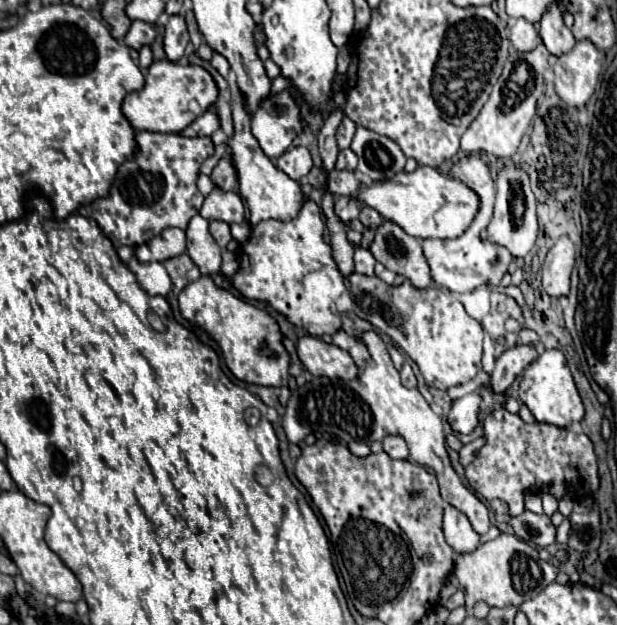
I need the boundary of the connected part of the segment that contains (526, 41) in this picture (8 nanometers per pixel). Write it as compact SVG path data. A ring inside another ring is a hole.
M519 18L511 26L511 42L519 52L529 52L539 44L539 34L529 20Z

